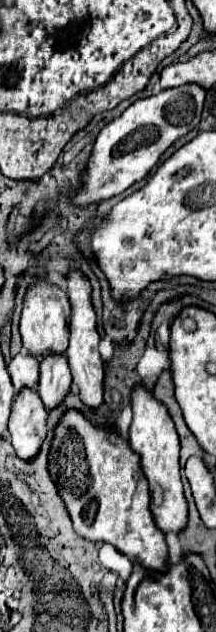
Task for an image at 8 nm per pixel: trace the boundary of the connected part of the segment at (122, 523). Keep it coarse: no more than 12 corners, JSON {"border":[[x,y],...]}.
{"border":[[71,410],[49,472],[87,540],[167,572],[129,442]]}

